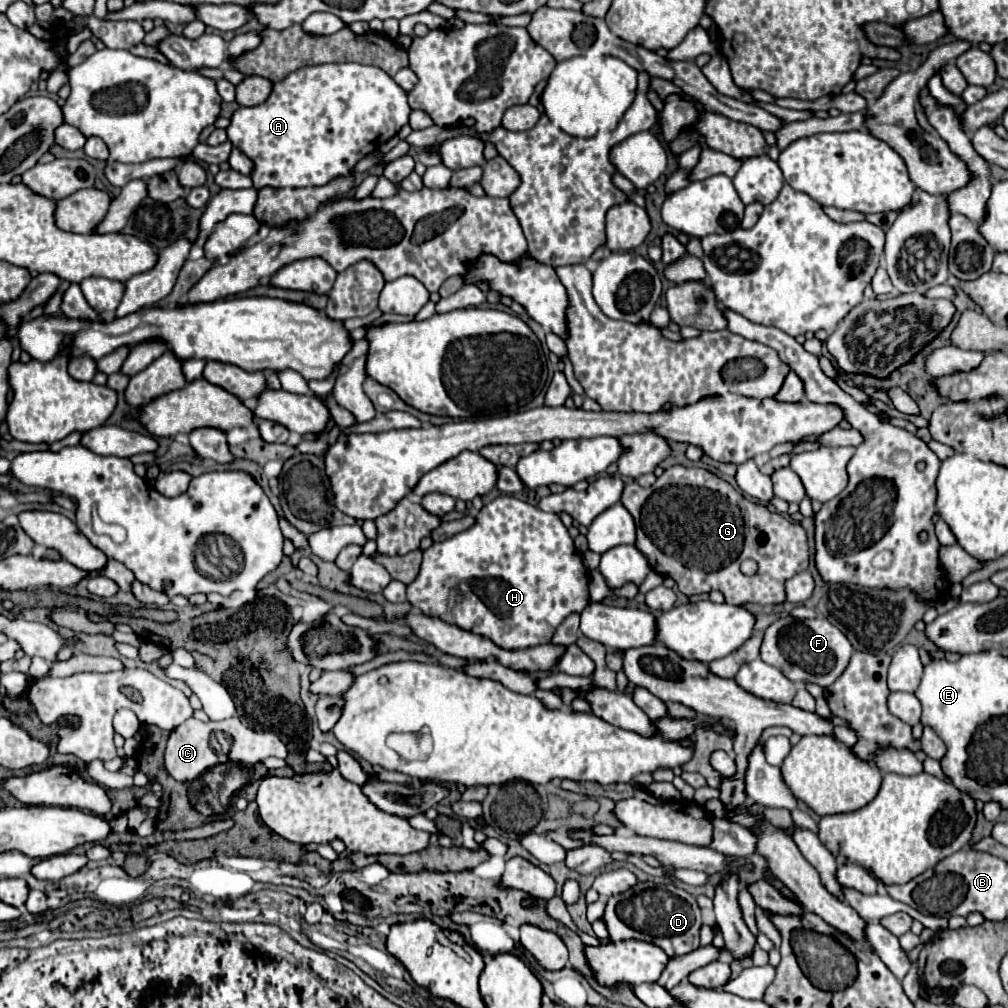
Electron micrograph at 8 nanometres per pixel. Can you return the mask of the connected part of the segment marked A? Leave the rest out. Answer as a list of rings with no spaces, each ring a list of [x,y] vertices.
[[[329,63],[329,65],[313,65],[313,67],[299,69],[299,71],[291,73],[289,77],[285,77],[283,81],[275,83],[269,99],[263,105],[257,105],[257,107],[239,107],[233,113],[233,117],[231,117],[231,125],[227,127],[227,135],[229,135],[229,141],[237,149],[241,149],[255,163],[255,169],[251,173],[251,179],[253,179],[253,187],[255,189],[261,189],[261,187],[267,187],[267,185],[269,187],[313,187],[313,185],[325,185],[327,181],[331,181],[337,175],[351,173],[353,165],[359,159],[367,157],[371,153],[371,149],[377,149],[385,141],[389,141],[391,137],[395,137],[399,133],[399,129],[409,123],[409,115],[411,115],[411,107],[407,103],[407,91],[403,87],[399,87],[393,81],[393,77],[389,77],[383,69],[379,69],[379,67],[367,67],[367,65],[359,65],[359,63]]]

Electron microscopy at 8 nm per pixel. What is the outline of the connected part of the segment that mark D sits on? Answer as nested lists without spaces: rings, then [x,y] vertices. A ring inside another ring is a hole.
[[[637,883],[631,891],[613,895],[607,899],[607,909],[603,915],[611,941],[619,939],[641,939],[659,945],[669,957],[685,955],[699,947],[699,929],[701,929],[701,911],[693,895],[675,887],[673,883],[649,887]]]

